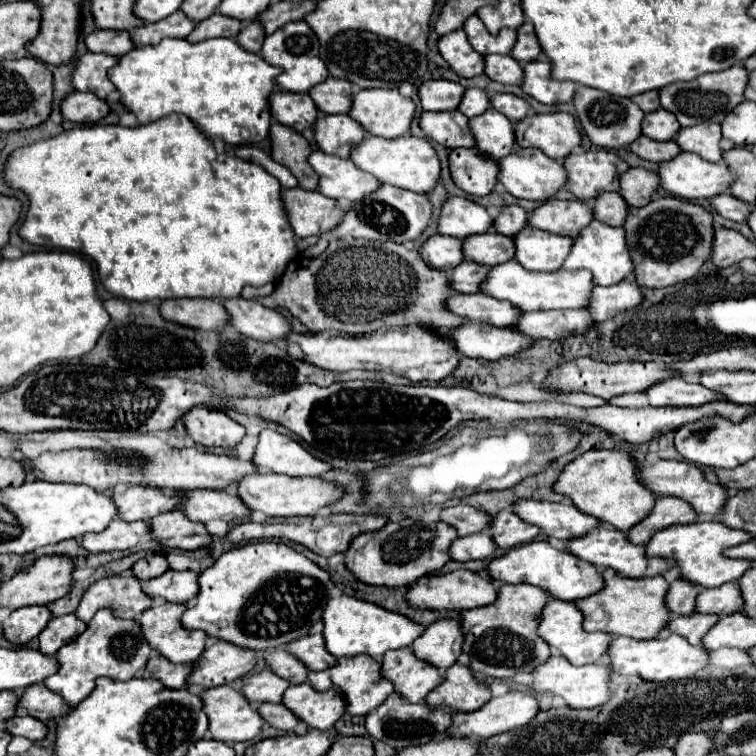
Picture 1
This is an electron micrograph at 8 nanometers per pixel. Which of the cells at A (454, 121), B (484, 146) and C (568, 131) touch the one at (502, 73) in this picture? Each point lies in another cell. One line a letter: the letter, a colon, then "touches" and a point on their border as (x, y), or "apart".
A: apart
B: apart
C: apart

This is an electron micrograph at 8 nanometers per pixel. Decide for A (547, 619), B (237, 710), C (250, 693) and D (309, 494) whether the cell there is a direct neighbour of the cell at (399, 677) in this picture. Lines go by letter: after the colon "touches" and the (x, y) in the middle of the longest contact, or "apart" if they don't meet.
A: apart
B: apart
C: apart
D: apart

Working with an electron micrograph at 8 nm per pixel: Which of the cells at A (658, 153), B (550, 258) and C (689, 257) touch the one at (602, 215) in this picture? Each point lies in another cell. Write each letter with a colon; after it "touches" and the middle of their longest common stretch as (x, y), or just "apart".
A: apart
B: apart
C: touches (626, 216)

